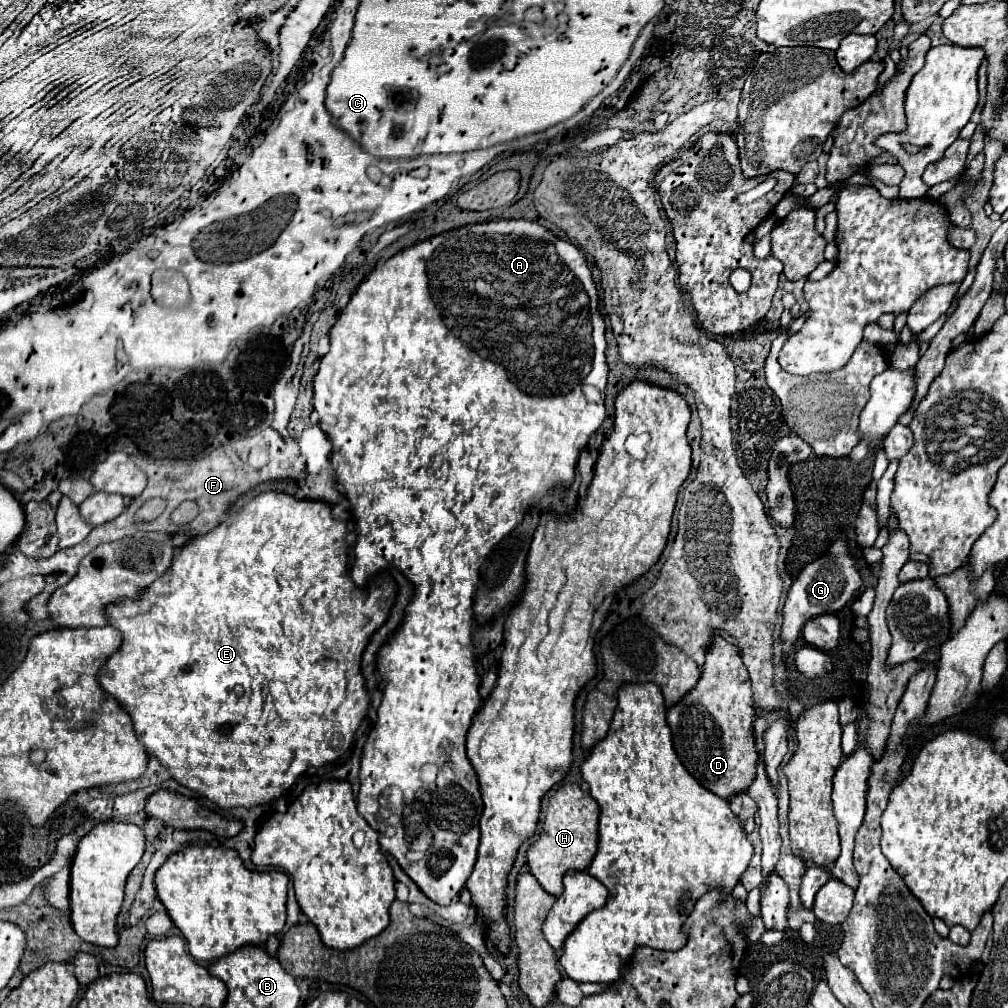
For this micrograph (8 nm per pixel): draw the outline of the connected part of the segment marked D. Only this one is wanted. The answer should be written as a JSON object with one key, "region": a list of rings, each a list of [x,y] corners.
{"region":[[[714,635],[700,681],[668,709],[668,725],[672,729],[674,749],[686,769],[706,785],[706,789],[724,799],[746,791],[754,779],[758,763],[758,747],[752,731],[754,717],[750,677],[742,663],[740,649],[726,643],[720,635]]]}

